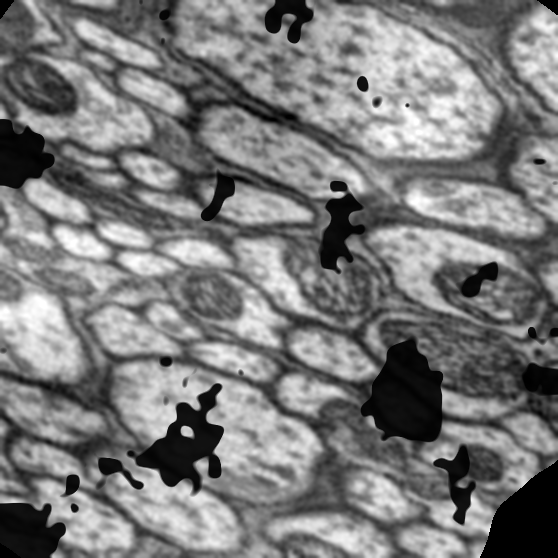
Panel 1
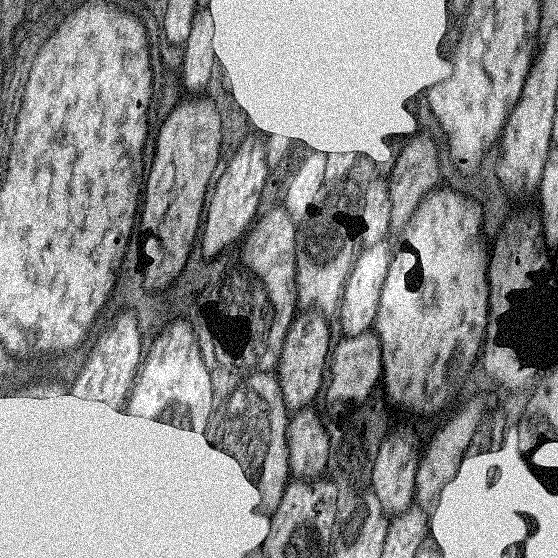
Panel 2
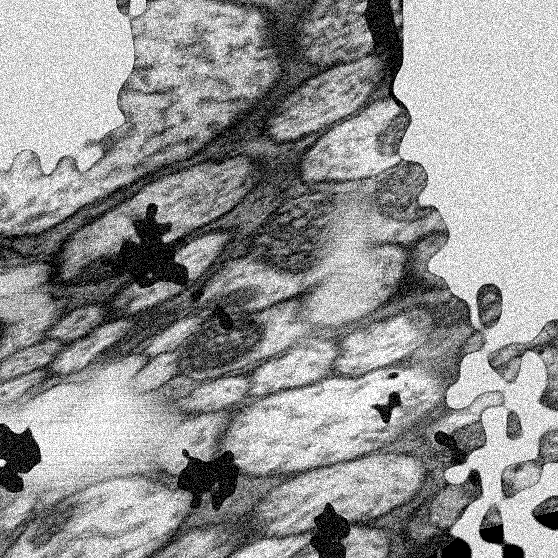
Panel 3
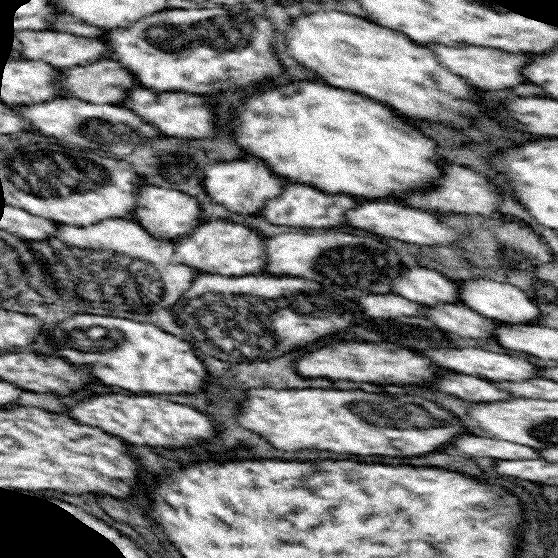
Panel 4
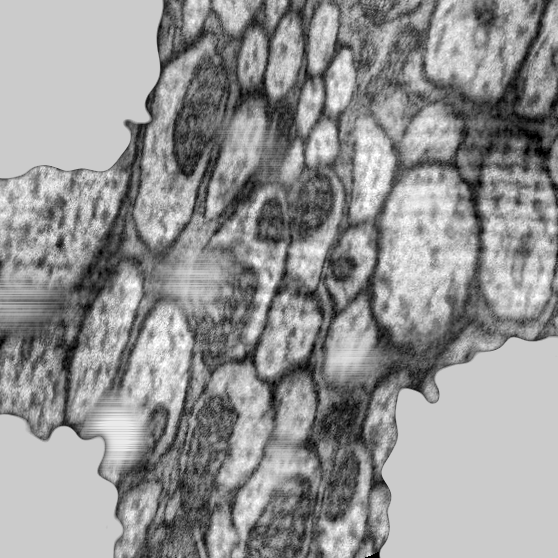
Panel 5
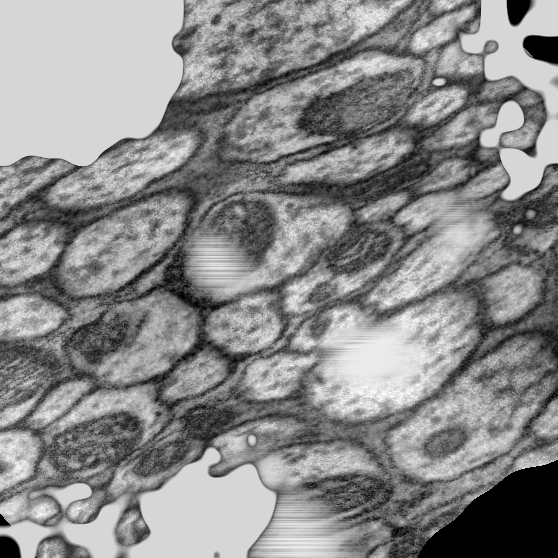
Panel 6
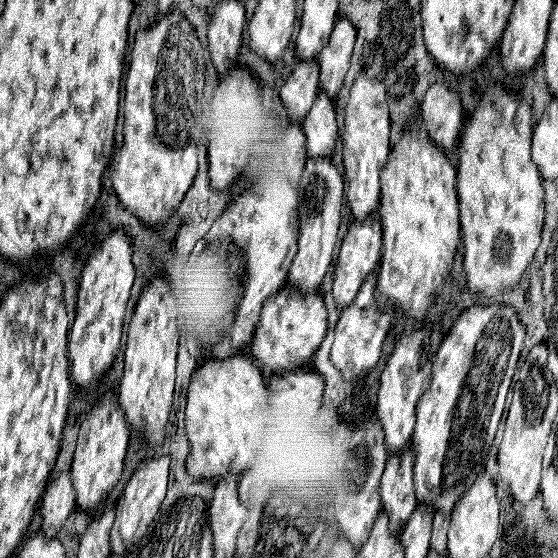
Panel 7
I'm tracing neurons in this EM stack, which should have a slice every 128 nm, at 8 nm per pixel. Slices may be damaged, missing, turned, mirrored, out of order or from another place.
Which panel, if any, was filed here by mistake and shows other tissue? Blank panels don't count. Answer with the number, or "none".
none

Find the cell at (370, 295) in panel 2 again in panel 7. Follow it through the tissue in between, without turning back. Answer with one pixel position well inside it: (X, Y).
(361, 253)

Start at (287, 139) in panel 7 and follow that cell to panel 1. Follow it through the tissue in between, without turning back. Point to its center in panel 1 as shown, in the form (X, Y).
(187, 252)

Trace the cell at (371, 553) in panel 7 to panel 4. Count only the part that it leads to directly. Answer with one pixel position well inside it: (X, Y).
(16, 82)

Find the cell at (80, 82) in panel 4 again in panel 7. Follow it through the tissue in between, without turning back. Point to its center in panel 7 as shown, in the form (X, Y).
(398, 497)

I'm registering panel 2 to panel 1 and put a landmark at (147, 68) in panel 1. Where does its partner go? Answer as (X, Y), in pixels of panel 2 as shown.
(186, 48)

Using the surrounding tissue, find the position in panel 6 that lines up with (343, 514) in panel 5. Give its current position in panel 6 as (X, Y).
(138, 483)

